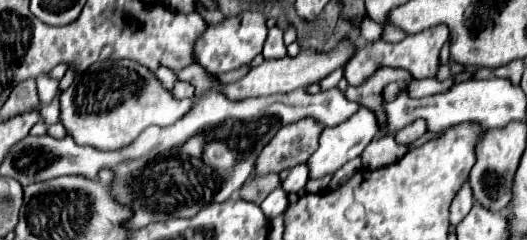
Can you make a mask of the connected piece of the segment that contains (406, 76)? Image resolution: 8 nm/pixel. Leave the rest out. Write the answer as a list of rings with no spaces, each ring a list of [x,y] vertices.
[[[381,68],[375,72],[375,76],[369,78],[367,84],[353,88],[349,86],[345,90],[349,100],[359,102],[363,108],[369,108],[371,112],[375,112],[379,124],[379,137],[385,134],[387,126],[387,114],[383,114],[383,88],[389,82],[405,82],[405,80],[413,80],[411,74],[407,70],[395,70],[395,68]]]

